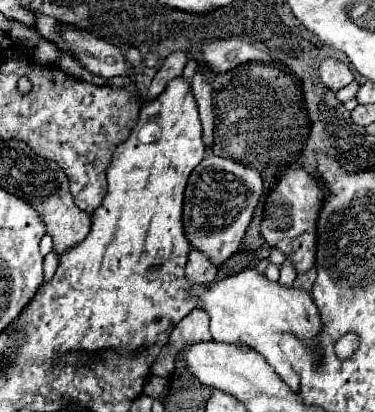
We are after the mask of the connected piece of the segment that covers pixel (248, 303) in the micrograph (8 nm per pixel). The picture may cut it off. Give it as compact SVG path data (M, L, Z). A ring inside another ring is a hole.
M243 270L221 282L211 282L209 286L191 286L191 292L199 298L201 308L211 316L211 334L215 340L225 344L243 344L259 352L293 392L299 390L299 374L283 356L279 340L283 334L295 334L307 346L319 350L315 342L321 332L321 316L305 290L283 288L279 282L269 282L255 270Z

